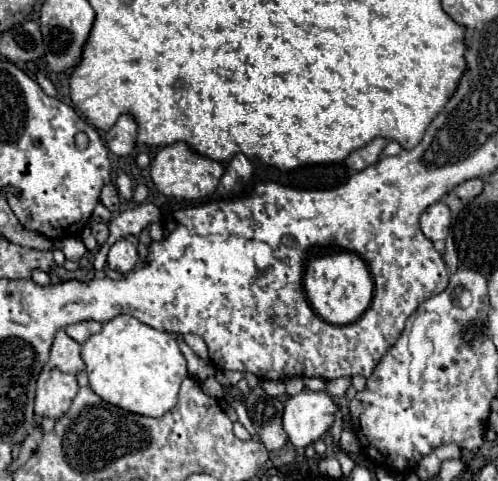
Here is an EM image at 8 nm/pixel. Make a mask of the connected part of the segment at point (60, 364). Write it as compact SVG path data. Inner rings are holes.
M62 329L54 337L48 367L60 369L62 373L72 373L72 375L84 371L84 367L86 367L80 357L80 343L76 343L72 337L68 337Z

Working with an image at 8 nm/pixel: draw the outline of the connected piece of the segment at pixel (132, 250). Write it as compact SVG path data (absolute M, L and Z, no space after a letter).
M120 239L110 247L108 253L108 267L126 275L130 273L138 263L138 251L128 239Z

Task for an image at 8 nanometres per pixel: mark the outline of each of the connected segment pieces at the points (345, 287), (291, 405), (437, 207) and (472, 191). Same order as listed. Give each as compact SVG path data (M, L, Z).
M322 249L316 255L310 255L304 271L304 291L314 307L314 311L334 325L348 325L356 321L366 307L370 305L374 283L366 263L352 251L340 249Z
M302 391L284 405L282 425L288 441L296 447L308 447L318 441L332 425L336 403L324 391Z
M438 201L430 205L420 217L420 229L430 241L446 239L451 228L451 211L446 203Z
M468 179L468 181L460 183L460 185L454 189L454 193L456 193L462 201L468 201L468 199L480 195L480 191L482 191L482 179Z

